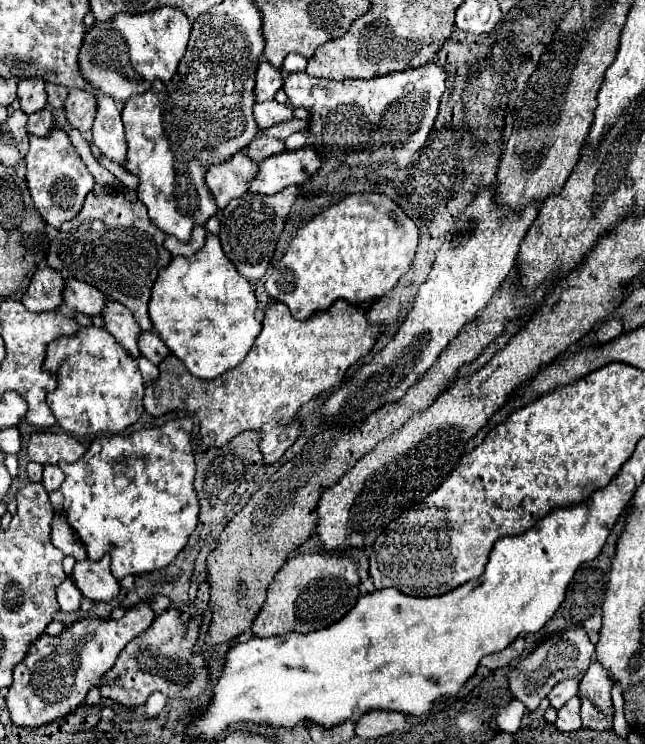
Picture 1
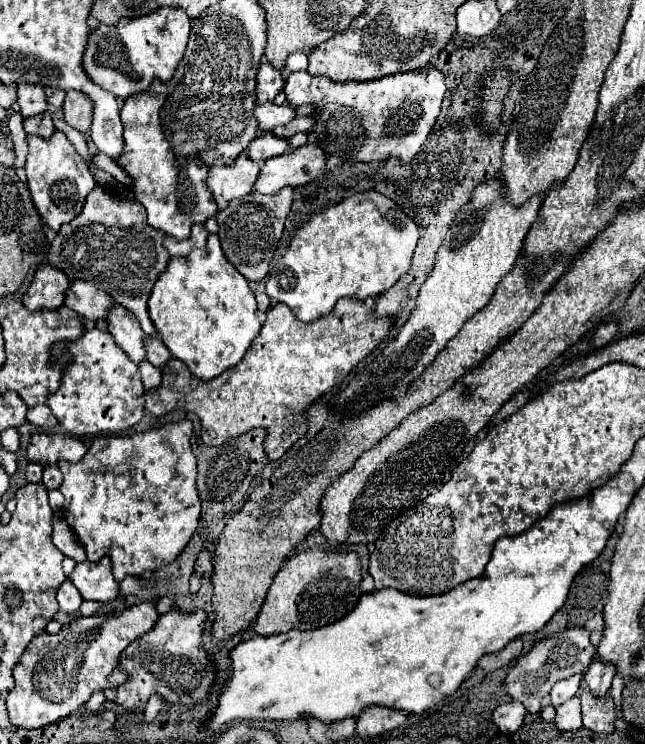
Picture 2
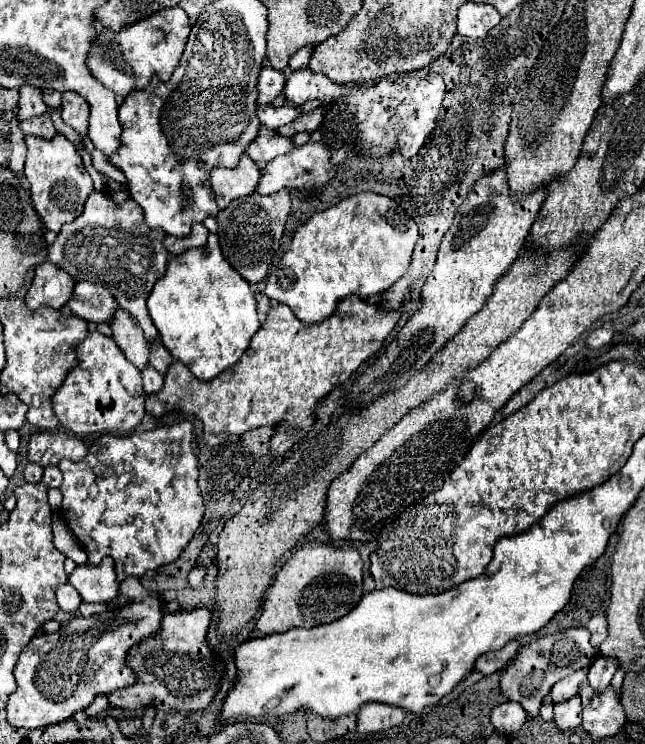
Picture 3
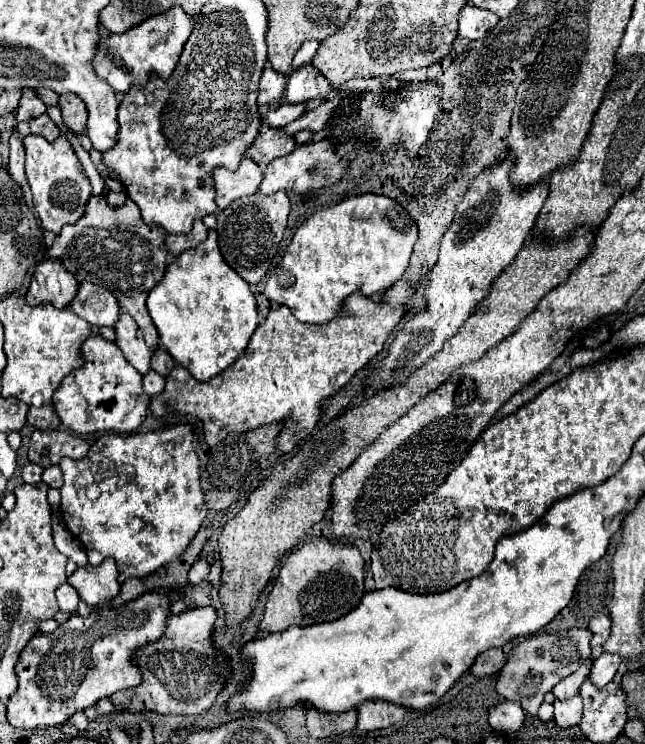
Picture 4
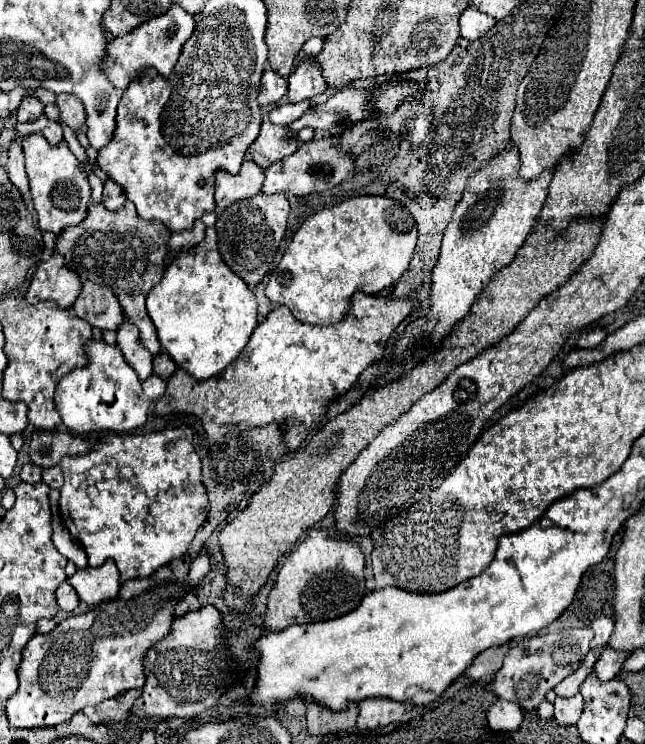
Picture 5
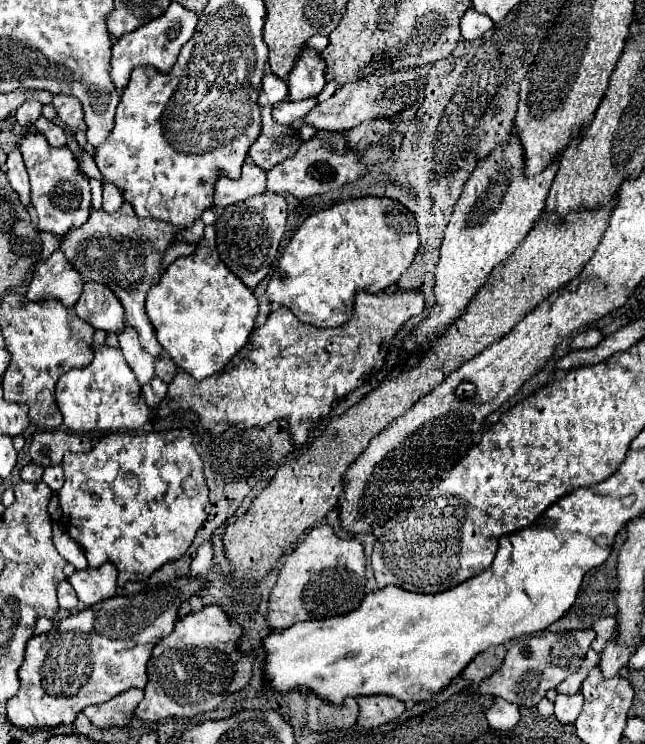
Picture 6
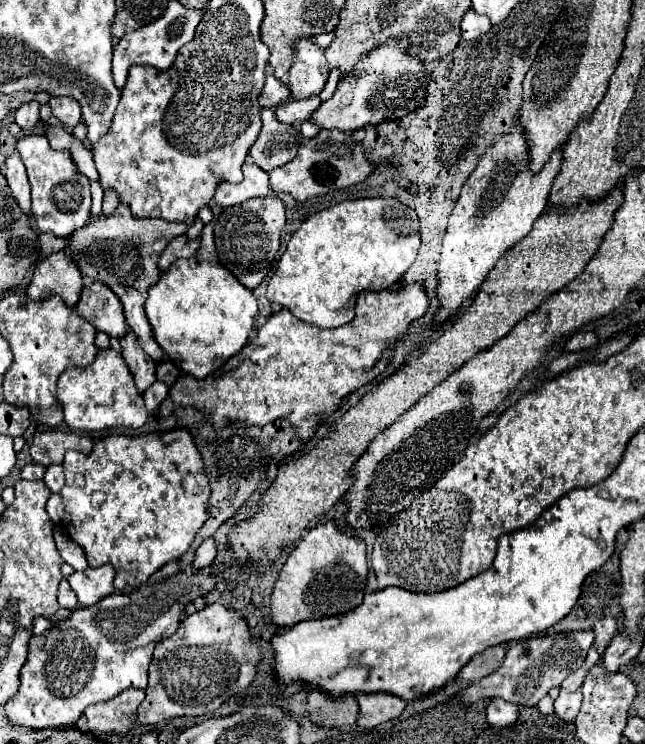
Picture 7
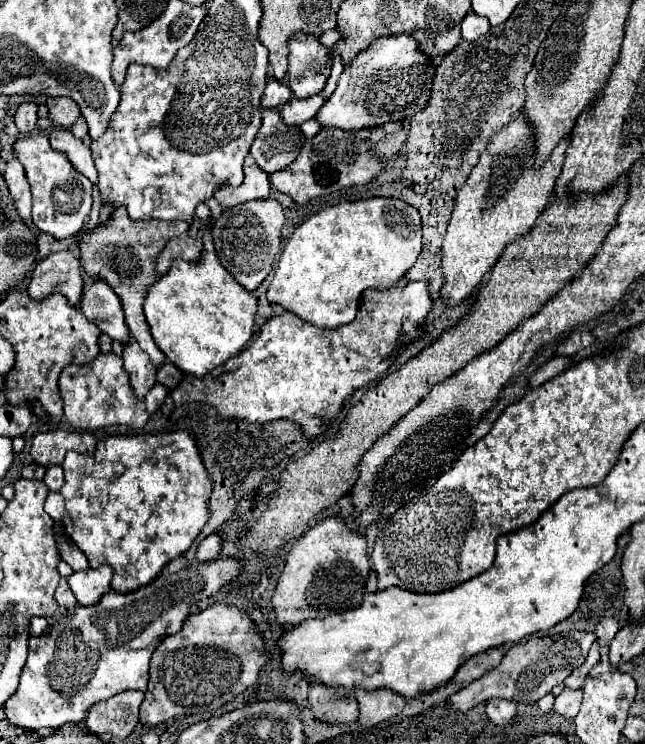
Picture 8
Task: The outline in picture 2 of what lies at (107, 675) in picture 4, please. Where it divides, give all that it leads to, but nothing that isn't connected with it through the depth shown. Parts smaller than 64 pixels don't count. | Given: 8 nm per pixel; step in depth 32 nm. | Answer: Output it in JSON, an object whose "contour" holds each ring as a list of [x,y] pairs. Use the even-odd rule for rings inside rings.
{"contour":[[[146,600],[124,610],[120,616],[82,616],[62,626],[58,634],[36,636],[14,668],[16,684],[6,698],[10,722],[20,728],[48,726],[76,712],[94,690],[122,684],[126,680],[124,672],[118,670],[118,658],[122,650],[132,640],[146,634],[156,620],[156,604],[154,600]]]}

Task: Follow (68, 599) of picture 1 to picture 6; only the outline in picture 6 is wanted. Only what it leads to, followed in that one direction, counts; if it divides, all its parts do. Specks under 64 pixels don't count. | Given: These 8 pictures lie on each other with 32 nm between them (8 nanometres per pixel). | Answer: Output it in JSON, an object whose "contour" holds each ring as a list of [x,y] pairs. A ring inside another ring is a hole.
{"contour":[[[66,580],[58,586],[58,604],[64,610],[74,610],[76,604],[78,604],[78,596],[76,596],[76,592],[70,588],[70,584]]]}

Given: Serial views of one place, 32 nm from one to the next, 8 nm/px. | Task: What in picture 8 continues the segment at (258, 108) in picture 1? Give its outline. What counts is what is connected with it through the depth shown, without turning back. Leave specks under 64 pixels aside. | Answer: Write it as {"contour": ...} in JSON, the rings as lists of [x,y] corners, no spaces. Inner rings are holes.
{"contour":[[[320,94],[304,98],[304,100],[292,98],[278,112],[286,124],[302,124],[302,122],[314,118],[314,114],[320,110],[322,104],[324,104],[324,98]]]}

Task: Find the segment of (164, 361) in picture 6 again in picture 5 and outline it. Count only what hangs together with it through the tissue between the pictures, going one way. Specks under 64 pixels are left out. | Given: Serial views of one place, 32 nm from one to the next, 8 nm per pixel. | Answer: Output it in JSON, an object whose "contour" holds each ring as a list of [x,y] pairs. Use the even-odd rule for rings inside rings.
{"contour":[[[160,352],[158,356],[154,356],[154,374],[158,374],[164,380],[168,380],[174,370],[176,370],[176,362],[168,354]]]}

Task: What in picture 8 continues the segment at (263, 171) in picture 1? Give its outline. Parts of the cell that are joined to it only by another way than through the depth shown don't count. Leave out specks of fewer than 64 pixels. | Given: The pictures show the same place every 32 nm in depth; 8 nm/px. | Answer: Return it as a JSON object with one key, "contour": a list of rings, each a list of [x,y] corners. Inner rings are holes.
{"contour":[[[322,128],[314,138],[308,138],[298,154],[298,158],[288,164],[284,170],[270,174],[270,184],[284,194],[290,194],[296,202],[308,202],[318,196],[326,196],[330,192],[366,184],[382,170],[382,162],[372,154],[366,144],[366,138],[354,130],[336,130],[336,128]]]}

